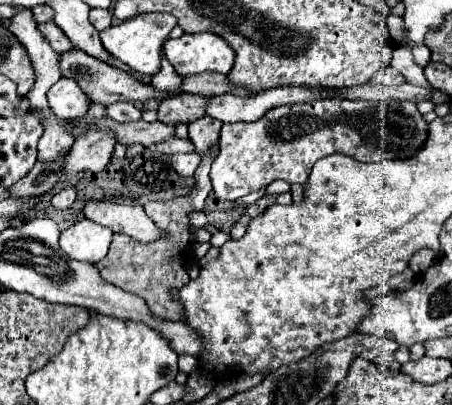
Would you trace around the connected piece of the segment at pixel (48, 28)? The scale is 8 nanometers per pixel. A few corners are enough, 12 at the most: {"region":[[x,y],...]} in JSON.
{"region":[[56,22],[38,24],[40,32],[58,52],[74,50],[74,44]]}

